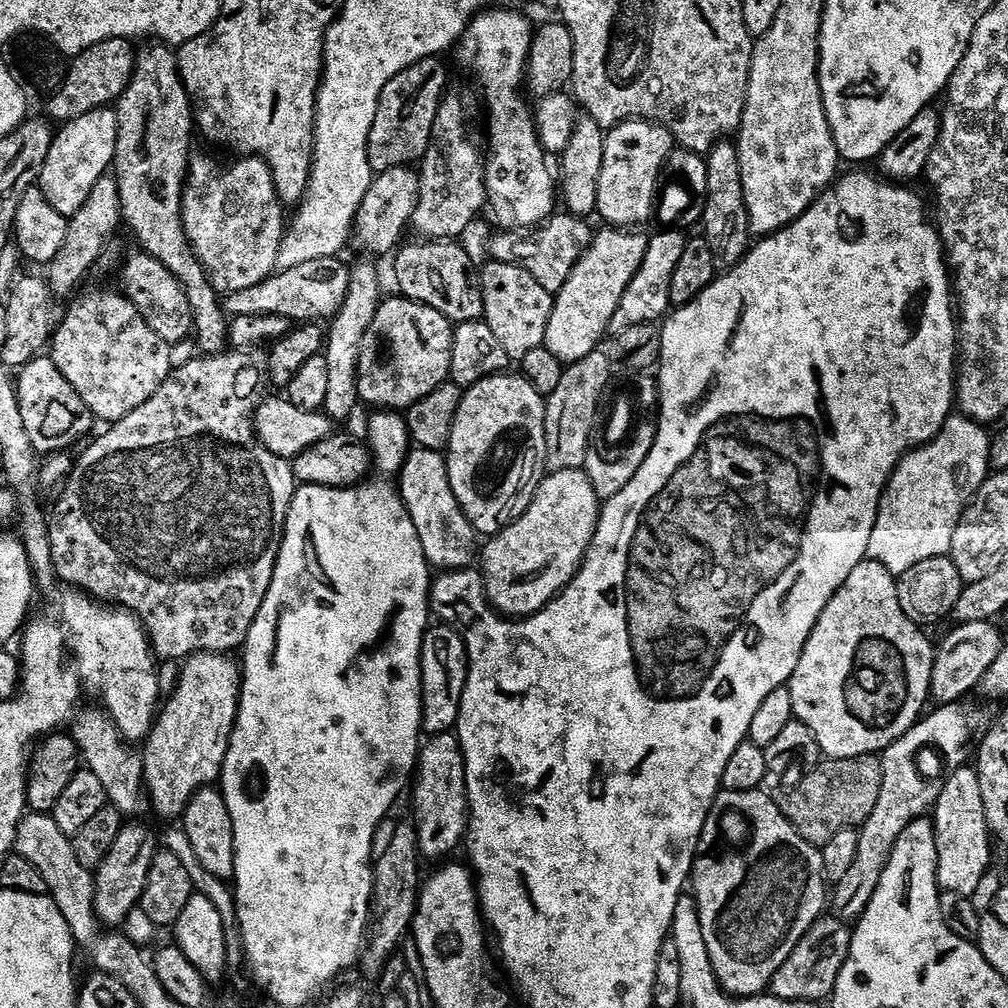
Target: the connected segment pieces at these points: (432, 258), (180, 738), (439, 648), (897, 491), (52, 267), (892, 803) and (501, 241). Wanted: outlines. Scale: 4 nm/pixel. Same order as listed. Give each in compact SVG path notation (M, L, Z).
M455 239L419 241L421 244L405 243L395 253L396 284L409 300L438 310L453 325L481 319L484 315L484 293L474 276L468 273L468 252Z
M196 652L179 665L180 677L176 689L168 701L163 701L162 711L157 715L151 732L143 741L144 786L147 799L152 799L160 816L183 817L184 805L200 788L215 785L224 765L224 754L228 750L228 738L236 724L236 711L240 709L240 685L242 668L232 661L231 655L222 652Z
M452 626L429 627L424 634L420 651L420 723L428 736L440 736L452 732L460 713L462 690L468 677L468 651L464 649L464 637Z
M953 414L940 427L940 432L919 448L912 449L892 471L888 485L884 487L884 497L880 500L878 518L874 522L874 530L870 534L870 546L867 559L886 566L886 570L899 578L910 566L918 566L918 562L933 560L939 556L948 556L952 551L952 539L960 514L968 507L976 491L980 489L990 475L988 462L990 432L983 424L978 424L969 416Z
M109 174L101 178L90 190L90 198L82 202L82 210L78 210L68 221L66 238L58 254L46 266L46 279L48 289L52 291L53 297L71 297L76 287L88 276L88 271L100 260L104 247L112 240L116 227L121 227L122 217L120 215L120 195L116 185L115 175Z
M957 702L954 704L941 704L935 710L929 711L923 717L922 722L917 722L911 730L902 738L898 738L885 748L880 761L882 762L882 794L878 794L878 806L874 806L874 814L864 824L860 825L858 831L858 846L854 854L854 863L850 871L835 881L833 890L830 892L830 908L839 919L845 922L855 922L866 910L870 898L874 898L874 890L878 890L878 882L890 862L890 854L906 826L910 822L921 819L924 812L933 807L936 802L938 784L924 777L920 764L916 759L920 756L923 748L931 744L937 744L944 748L944 752L950 759L956 760L964 752L968 739L977 732L983 734L990 727L990 716L980 708L975 708L969 702Z
M567 210L557 211L544 223L523 234L517 234L512 230L496 234L500 236L494 237L488 244L489 250L492 251L491 259L526 270L526 274L532 275L534 282L538 282L542 290L558 293L562 290L562 286L566 286L566 278L570 278L574 266L578 266L582 254L592 245L594 228L588 223L585 217L573 216Z

